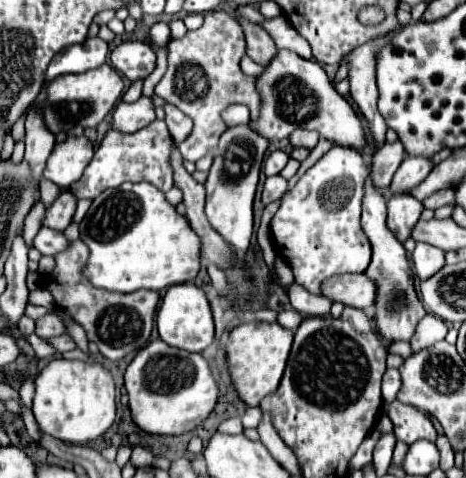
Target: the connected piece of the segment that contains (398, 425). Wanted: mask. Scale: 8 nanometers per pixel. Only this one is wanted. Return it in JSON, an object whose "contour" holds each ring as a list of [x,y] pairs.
{"contour":[[[397,401],[387,403],[383,409],[395,425],[395,431],[393,431],[395,437],[405,441],[407,445],[411,445],[419,439],[427,439],[427,441],[437,439],[437,431],[433,427],[431,419],[425,413],[421,413],[419,409],[415,409],[411,405],[397,403]]]}

